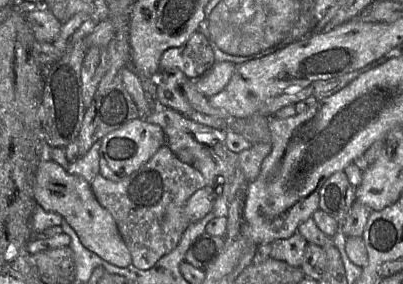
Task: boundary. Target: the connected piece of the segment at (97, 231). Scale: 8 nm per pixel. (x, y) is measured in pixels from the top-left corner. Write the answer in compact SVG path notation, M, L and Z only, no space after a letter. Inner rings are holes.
M45 158L36 170L33 191L37 204L47 212L61 215L88 250L118 267L132 264L131 254L118 231L115 220L97 201L91 184L84 178L69 174L58 163Z

